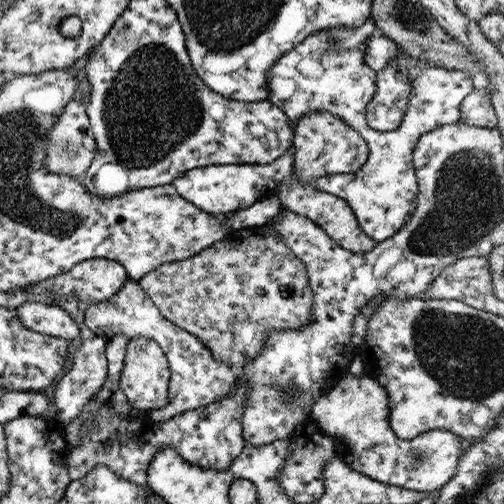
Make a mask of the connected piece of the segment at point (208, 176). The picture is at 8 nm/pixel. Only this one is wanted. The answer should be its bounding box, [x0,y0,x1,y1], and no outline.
[172,146,295,217]

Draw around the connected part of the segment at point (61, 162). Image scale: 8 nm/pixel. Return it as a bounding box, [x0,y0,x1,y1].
[45,99,96,178]

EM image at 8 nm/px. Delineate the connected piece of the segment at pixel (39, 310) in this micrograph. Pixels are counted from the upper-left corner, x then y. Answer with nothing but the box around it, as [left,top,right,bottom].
[17,302,80,341]

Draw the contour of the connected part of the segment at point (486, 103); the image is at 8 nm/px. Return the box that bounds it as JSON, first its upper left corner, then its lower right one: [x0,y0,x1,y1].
[460,89,498,129]

